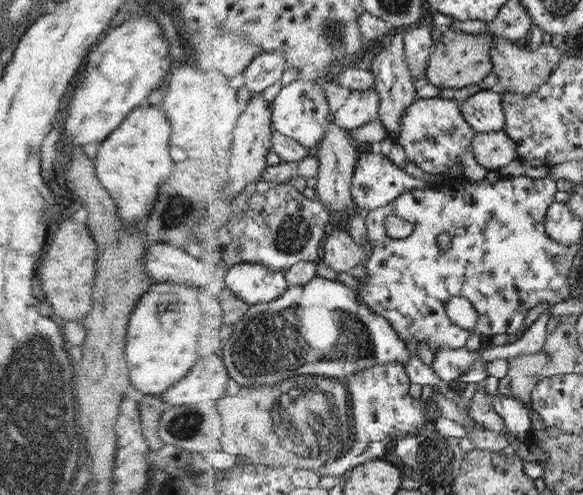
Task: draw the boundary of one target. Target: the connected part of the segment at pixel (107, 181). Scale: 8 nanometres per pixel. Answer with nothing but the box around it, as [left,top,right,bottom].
[94,101,173,225]

